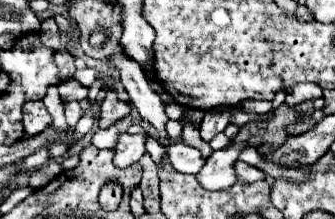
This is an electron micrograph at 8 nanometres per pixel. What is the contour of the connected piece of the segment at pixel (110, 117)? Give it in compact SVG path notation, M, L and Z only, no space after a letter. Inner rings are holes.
M107 91L107 97L101 103L101 113L99 113L99 127L107 129L109 125L113 125L115 121L121 121L123 117L127 117L131 113L131 107L123 101L117 99L115 91Z

